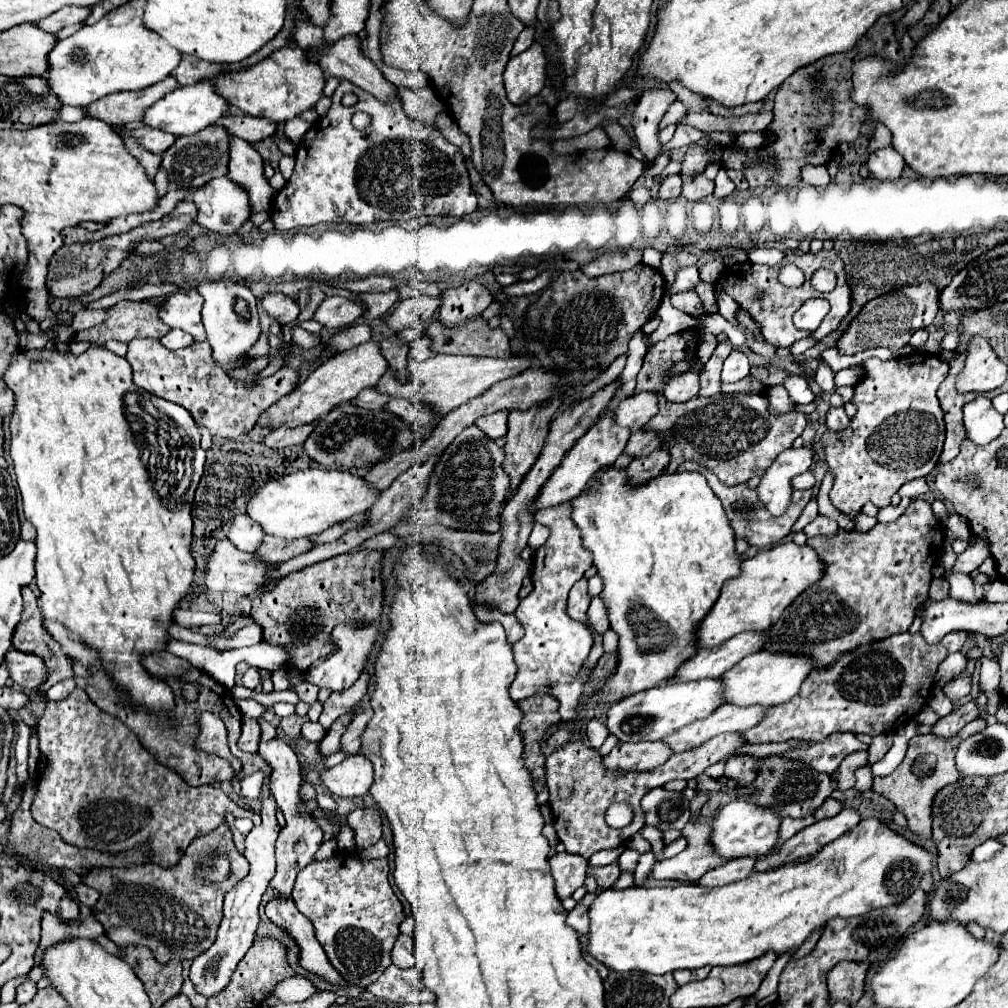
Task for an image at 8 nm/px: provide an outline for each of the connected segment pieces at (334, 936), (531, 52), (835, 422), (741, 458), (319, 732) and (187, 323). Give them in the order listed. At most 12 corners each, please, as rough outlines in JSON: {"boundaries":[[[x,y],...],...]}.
{"boundaries":[[[337,850],[291,896],[329,962],[367,988],[405,914],[387,858]],[[533,44],[511,58],[505,90],[525,104],[545,86],[545,56]],[[831,406],[827,412],[827,426],[839,430],[847,424],[845,408]],[[765,394],[669,400],[645,430],[725,486],[761,476],[807,418]],[[305,722],[301,736],[307,742],[319,742],[325,728],[319,722]],[[197,290],[161,304],[161,320],[205,340]]]}

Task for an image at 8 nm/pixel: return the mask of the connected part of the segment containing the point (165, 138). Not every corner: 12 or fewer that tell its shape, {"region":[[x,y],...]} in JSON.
{"region":[[143,126],[133,136],[155,154],[163,154],[177,136],[159,128]]}

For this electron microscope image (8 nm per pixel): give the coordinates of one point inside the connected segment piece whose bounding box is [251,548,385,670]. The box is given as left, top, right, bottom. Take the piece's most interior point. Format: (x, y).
(300, 612)

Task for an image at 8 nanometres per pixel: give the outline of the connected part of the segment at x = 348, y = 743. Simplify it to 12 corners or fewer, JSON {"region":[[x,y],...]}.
{"region":[[373,708],[361,710],[343,734],[341,750],[357,754]]}

